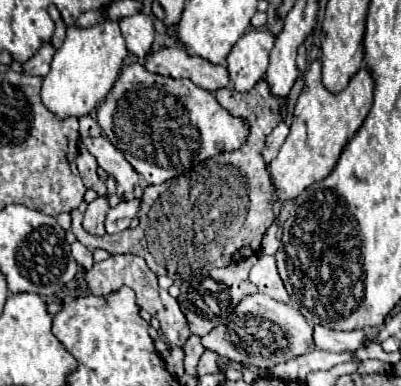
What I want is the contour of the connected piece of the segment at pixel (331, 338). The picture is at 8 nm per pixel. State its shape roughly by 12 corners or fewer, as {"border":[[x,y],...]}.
{"border":[[314,325],[312,347],[340,353],[358,349],[366,333]]}

